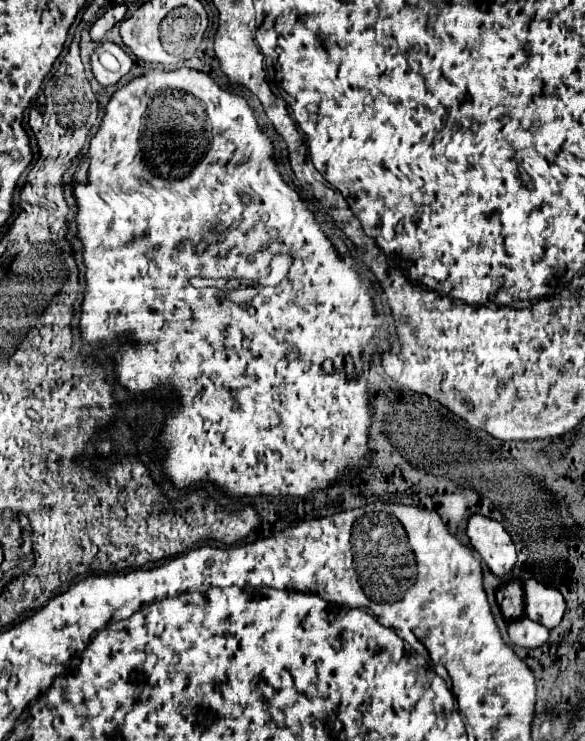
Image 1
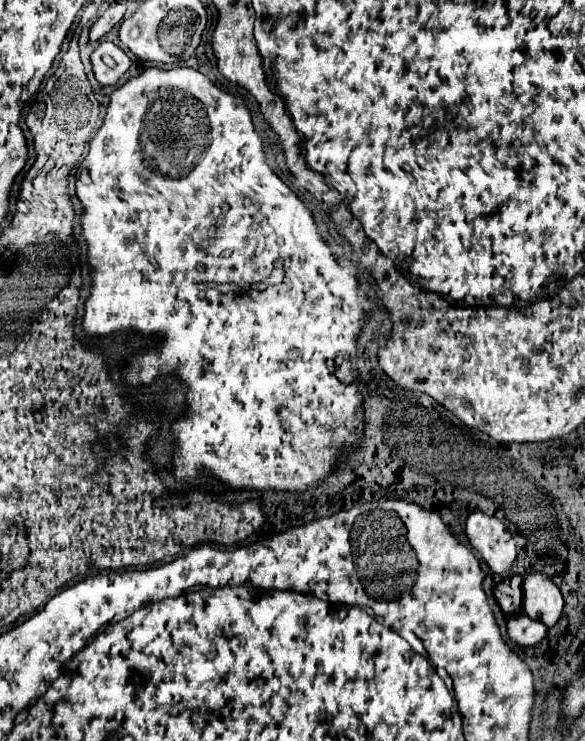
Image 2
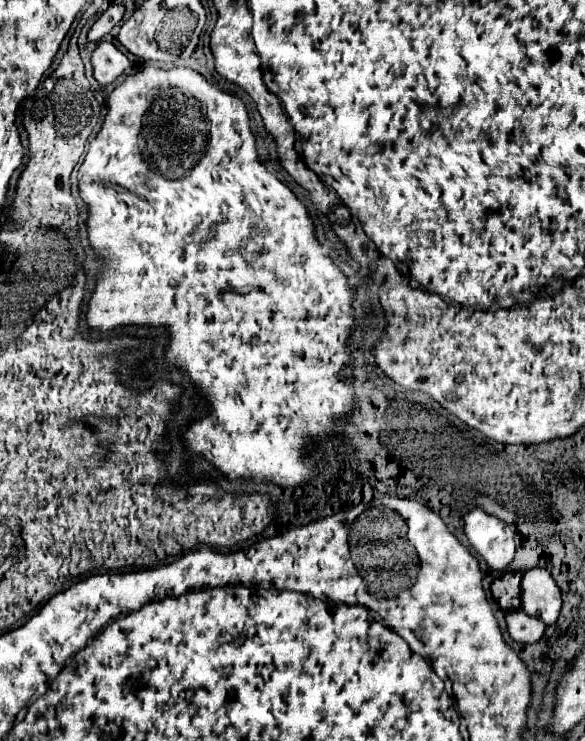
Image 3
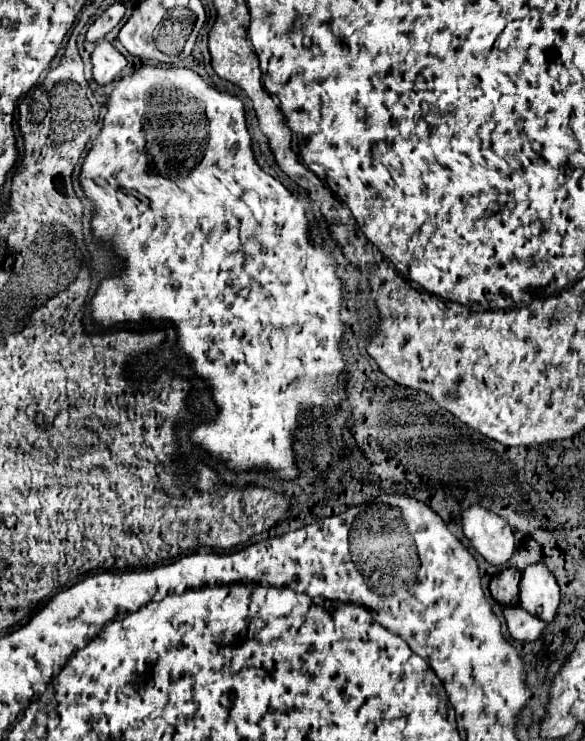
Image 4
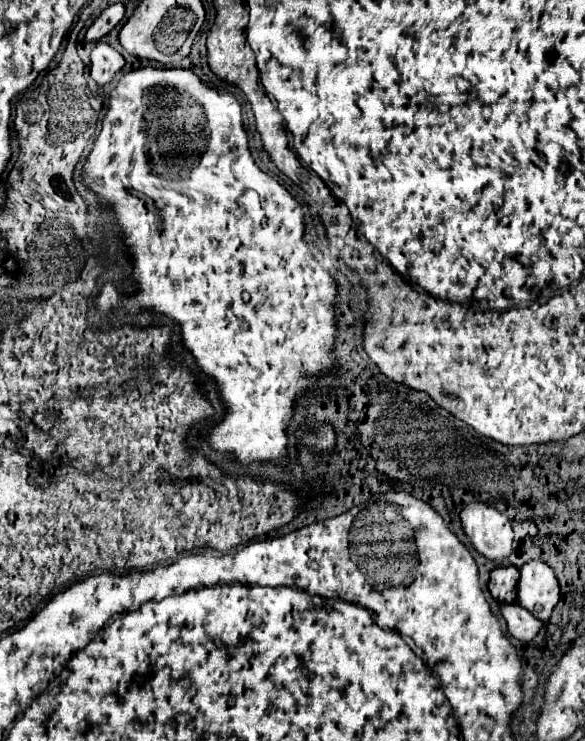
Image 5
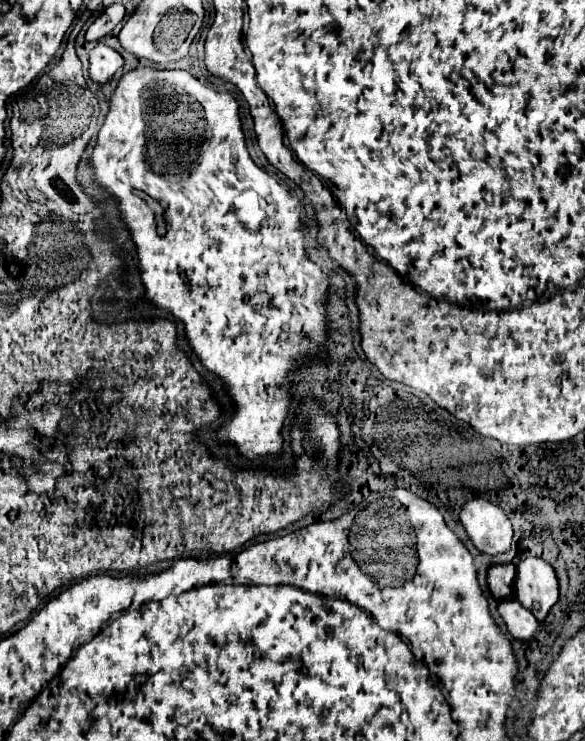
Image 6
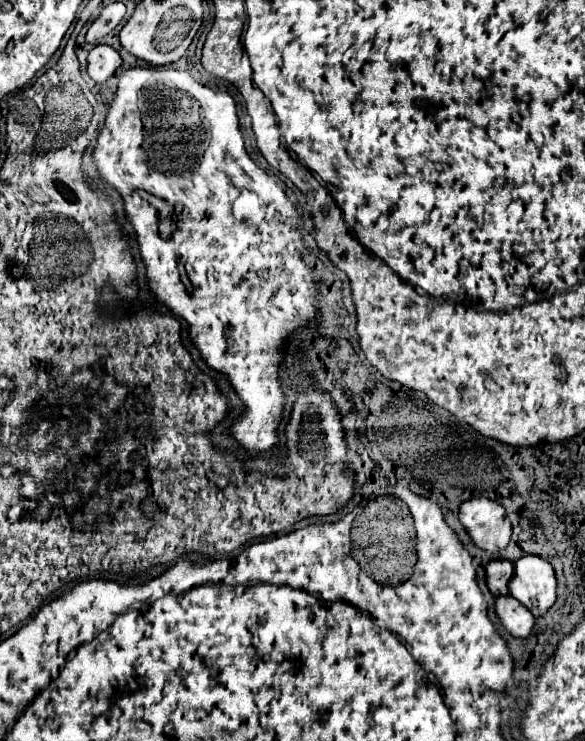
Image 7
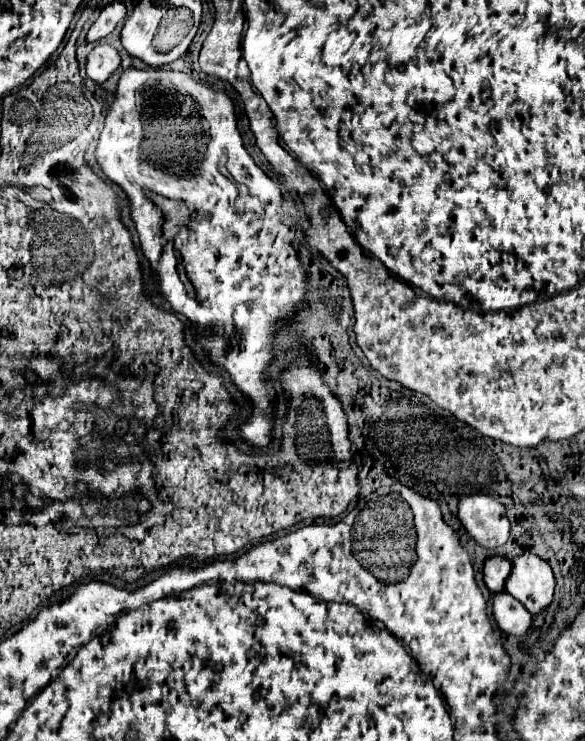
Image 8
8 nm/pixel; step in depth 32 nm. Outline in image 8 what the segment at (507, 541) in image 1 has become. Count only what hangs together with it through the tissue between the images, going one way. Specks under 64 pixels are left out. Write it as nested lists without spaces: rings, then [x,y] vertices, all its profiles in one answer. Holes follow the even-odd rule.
[[[488,494],[460,496],[458,520],[466,532],[486,548],[502,546],[508,540],[510,522],[504,514],[504,504]]]

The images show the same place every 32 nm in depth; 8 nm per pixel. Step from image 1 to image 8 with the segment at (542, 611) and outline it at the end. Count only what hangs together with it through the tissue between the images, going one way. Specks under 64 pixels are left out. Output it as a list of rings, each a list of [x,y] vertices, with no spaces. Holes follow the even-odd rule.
[[[530,552],[512,558],[512,572],[504,590],[522,602],[530,614],[546,610],[554,596],[554,574],[550,564]]]

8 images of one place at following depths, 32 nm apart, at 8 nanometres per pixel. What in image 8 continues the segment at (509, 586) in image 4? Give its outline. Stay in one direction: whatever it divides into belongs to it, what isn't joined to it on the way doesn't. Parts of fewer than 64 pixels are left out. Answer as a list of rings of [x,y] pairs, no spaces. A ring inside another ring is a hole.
[[[490,556],[484,560],[484,582],[490,588],[490,592],[502,592],[504,590],[504,582],[510,576],[512,564],[508,558],[504,556]]]

